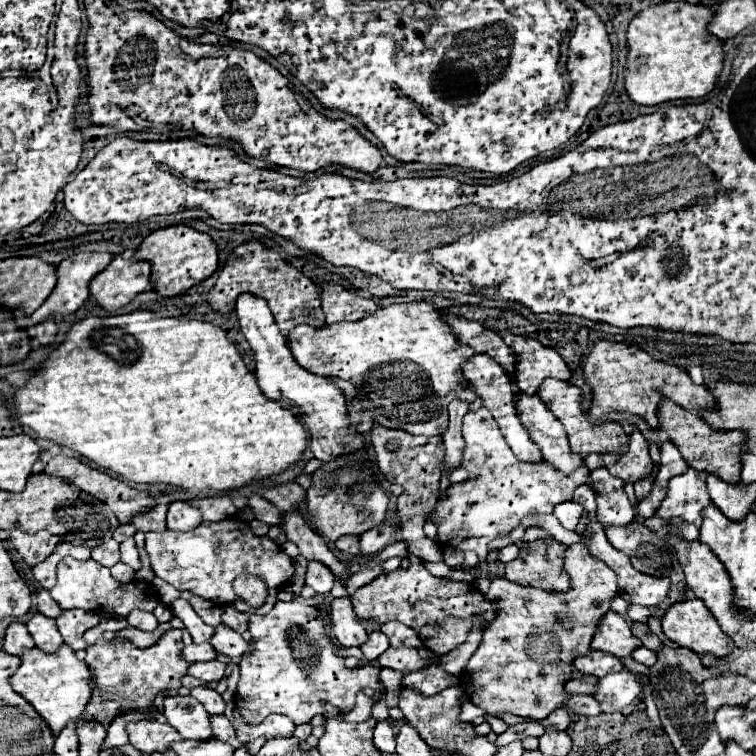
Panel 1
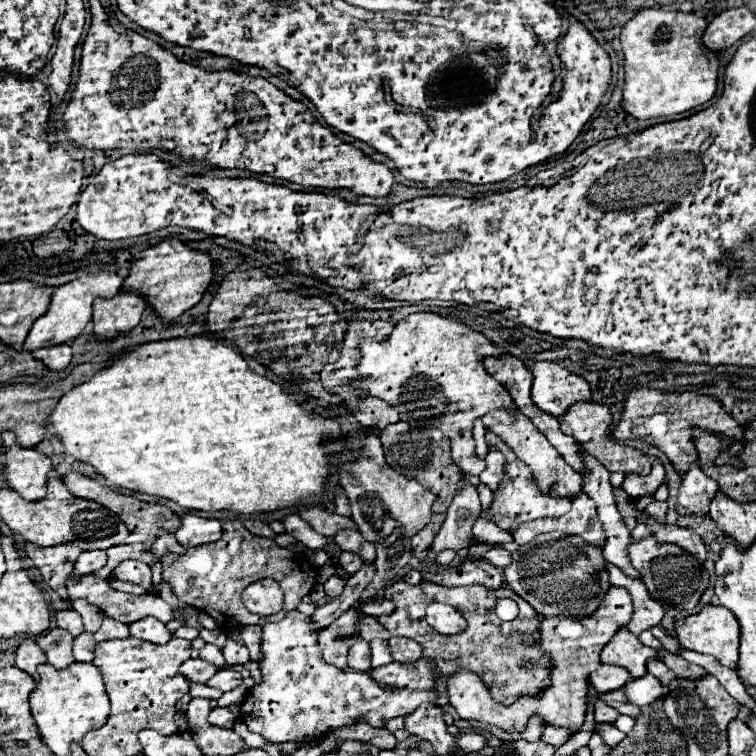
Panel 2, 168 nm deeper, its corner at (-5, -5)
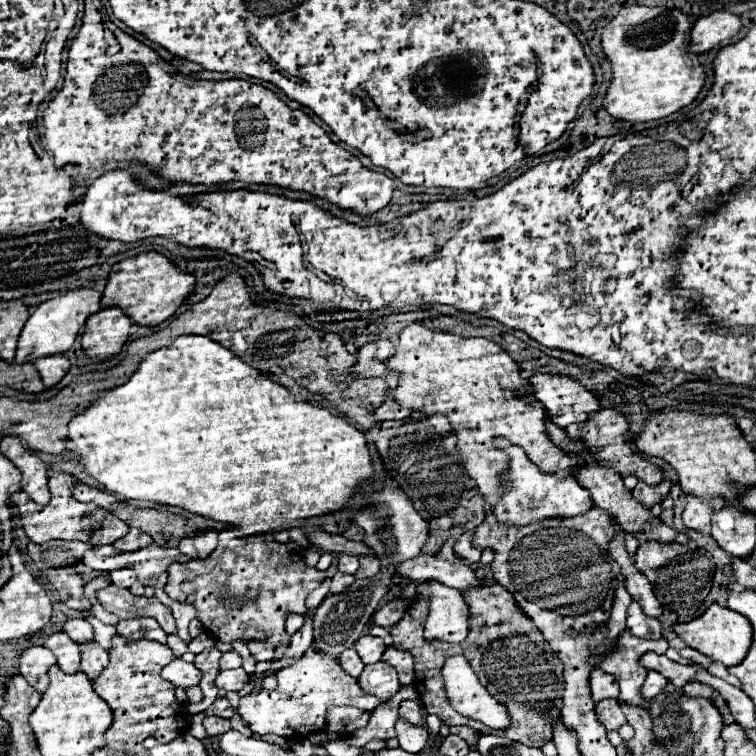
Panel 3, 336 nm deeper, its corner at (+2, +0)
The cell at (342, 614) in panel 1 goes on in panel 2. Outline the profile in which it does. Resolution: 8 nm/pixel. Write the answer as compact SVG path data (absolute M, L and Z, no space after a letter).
M360 635L352 639L348 649L348 667L354 671L370 671L370 643L364 641Z

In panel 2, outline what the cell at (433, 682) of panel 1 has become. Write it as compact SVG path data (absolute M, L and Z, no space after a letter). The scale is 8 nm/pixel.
M298 609L288 611L278 623L266 623L262 627L262 659L258 661L262 681L256 683L242 707L240 715L246 727L260 733L266 741L316 741L330 729L366 721L372 727L384 727L388 719L408 715L422 703L434 703L436 691L408 691L392 687L380 687L370 673L344 671L328 665L322 659L318 645L320 631L314 629L312 617L302 615Z

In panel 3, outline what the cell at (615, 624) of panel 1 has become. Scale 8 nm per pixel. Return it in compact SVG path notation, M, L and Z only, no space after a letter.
M625 630L617 640L617 648L609 656L603 658L599 668L617 678L617 682L621 686L621 694L619 694L621 702L649 710L649 706L651 706L649 700L641 698L641 686L647 678L647 670L643 666L639 666L639 658L645 652L665 654L665 650L667 650L667 640L663 640L663 638L645 640L645 638L633 636Z

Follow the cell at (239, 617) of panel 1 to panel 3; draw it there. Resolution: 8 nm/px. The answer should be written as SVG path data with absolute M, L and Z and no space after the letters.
M249 642L247 644L251 656L257 660L257 662L269 662L269 660L275 660L275 648L271 642Z

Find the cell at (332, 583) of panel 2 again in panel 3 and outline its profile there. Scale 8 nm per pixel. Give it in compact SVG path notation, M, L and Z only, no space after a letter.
M337 572L337 574L333 576L333 580L331 580L331 592L333 592L333 594L343 592L343 590L347 590L353 582L355 582L355 576L351 576L351 574L343 574L343 572Z

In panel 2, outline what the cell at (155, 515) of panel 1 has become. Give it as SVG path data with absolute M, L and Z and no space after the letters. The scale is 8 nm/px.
M162 533L156 537L156 541L152 543L152 549L150 549L158 559L166 553L176 553L176 555L182 555L186 549L180 547L180 543L174 539L172 533Z

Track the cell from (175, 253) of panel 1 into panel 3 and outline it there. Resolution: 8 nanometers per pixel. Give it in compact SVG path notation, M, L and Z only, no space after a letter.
M145 252L135 258L117 262L111 268L101 296L101 308L117 306L131 318L131 322L139 326L157 326L175 314L175 310L183 304L193 288L195 278L191 274L181 272L175 264L157 252Z

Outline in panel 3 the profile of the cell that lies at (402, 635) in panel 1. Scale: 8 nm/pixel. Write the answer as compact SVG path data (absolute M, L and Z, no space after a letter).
M387 648L381 660L391 664L397 670L401 684L413 684L413 656L409 652L403 652L397 648Z

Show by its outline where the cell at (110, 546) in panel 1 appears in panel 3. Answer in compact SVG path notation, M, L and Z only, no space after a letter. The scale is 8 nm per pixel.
M121 568L121 570L113 570L113 572L111 572L111 582L113 582L115 586L129 588L135 580L137 580L137 576L133 574L133 568Z

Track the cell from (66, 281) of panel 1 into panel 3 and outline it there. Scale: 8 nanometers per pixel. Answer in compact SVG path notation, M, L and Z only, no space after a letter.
M81 288L81 290L63 292L57 298L39 304L33 310L33 314L27 318L27 322L21 330L15 362L17 364L35 362L37 358L53 356L53 354L65 354L67 350L71 350L79 330L85 324L85 320L99 310L99 300L101 300L99 292L95 292L93 288Z

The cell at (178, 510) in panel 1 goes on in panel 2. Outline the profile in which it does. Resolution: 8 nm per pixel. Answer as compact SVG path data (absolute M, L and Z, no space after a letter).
M184 513L180 517L180 527L176 529L174 537L184 547L204 545L218 541L222 537L222 525L218 519L204 519L196 517L194 513Z

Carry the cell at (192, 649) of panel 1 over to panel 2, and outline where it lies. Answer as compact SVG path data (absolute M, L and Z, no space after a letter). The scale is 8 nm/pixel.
M190 657L188 661L184 661L184 663L180 665L180 673L186 675L186 677L188 677L190 681L194 681L194 683L206 683L216 671L218 671L216 665L204 661L204 659L200 659L200 657L196 657L196 659Z

